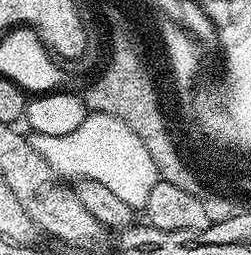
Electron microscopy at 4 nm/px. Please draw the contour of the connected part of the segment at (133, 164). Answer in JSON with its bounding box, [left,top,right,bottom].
[34,113,158,210]

